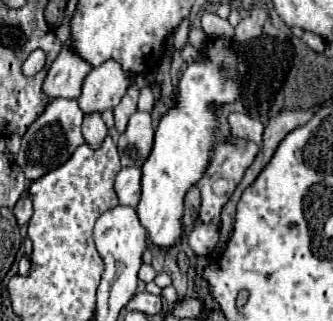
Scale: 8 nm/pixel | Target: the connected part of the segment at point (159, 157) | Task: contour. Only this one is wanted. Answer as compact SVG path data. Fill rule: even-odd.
M208 39L202 61L184 69L178 87L178 105L160 119L154 149L142 167L142 197L136 211L148 231L148 239L156 247L174 247L184 233L184 195L204 175L214 145L218 123L212 107L238 99L238 83L246 65L244 57L238 57L226 43L224 39Z

